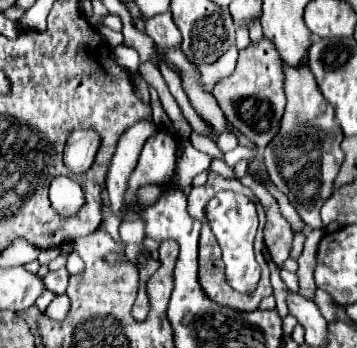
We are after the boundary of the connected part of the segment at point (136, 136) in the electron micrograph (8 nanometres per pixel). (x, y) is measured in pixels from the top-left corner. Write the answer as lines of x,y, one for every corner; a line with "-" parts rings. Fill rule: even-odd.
142,119
118,139
118,145
110,163
110,171
106,177
106,187
110,193
110,205
114,213
118,213
120,209
120,197
124,195
128,173
132,173
132,165
137,165
144,139
157,130
158,127
150,119

